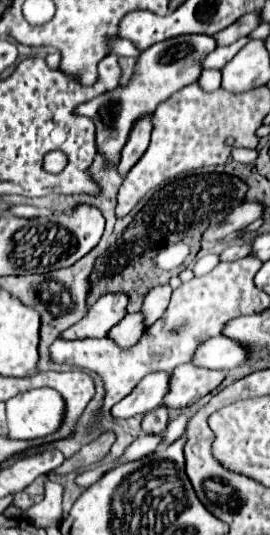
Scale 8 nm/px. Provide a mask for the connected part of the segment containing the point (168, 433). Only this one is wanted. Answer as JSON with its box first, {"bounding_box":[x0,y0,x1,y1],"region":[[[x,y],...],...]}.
{"bounding_box":[163,414,191,444],"region":[[[181,414],[181,416],[177,416],[175,420],[171,420],[169,426],[167,426],[167,430],[165,430],[165,434],[163,434],[163,444],[171,444],[171,442],[175,442],[179,436],[183,436],[189,418],[191,418],[189,414]]]}

